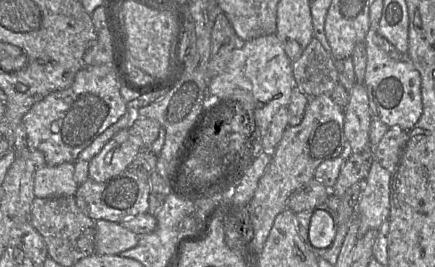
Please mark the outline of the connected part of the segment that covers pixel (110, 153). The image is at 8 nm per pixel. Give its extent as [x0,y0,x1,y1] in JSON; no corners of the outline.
[88,128,150,182]

